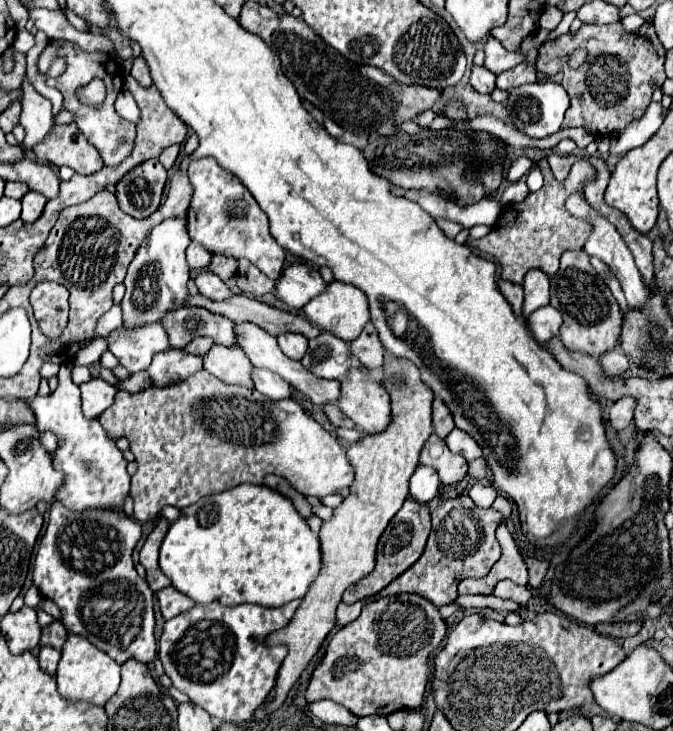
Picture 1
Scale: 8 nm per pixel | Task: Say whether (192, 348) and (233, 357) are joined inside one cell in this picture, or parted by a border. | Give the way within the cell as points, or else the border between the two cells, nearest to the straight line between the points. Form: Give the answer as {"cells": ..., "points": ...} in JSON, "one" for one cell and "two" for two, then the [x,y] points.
{"cells":"two","points":[[203,357],[206,354],[208,354],[210,348],[212,348],[212,346],[215,343]]}

